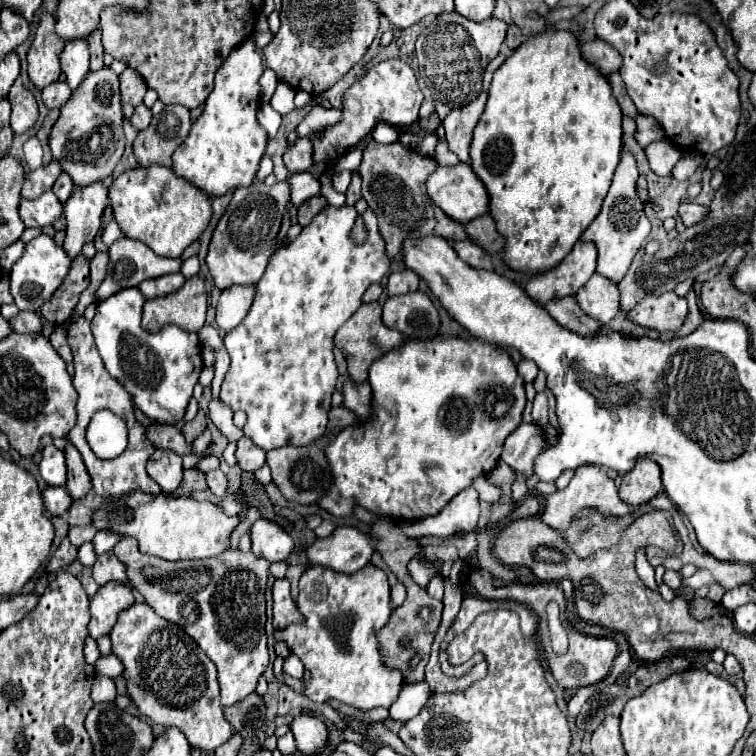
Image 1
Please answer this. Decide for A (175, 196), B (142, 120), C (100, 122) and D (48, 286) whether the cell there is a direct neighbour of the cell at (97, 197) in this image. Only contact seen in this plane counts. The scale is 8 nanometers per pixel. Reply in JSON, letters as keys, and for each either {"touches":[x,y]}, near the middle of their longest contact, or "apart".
{"A":{"touches":[107,193]},"B":"apart","C":{"touches":[90,183]},"D":{"touches":[66,253]}}

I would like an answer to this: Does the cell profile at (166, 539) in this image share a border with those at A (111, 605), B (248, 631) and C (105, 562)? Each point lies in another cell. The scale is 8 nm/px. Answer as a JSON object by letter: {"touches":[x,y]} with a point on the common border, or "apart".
{"A":"apart","B":{"touches":[170,560]},"C":"apart"}

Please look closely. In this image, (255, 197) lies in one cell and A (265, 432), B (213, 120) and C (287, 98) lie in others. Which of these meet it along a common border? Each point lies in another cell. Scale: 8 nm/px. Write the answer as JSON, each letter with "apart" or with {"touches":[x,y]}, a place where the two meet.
{"A":{"touches":[266,266]},"B":{"touches":[243,186]},"C":"apart"}

